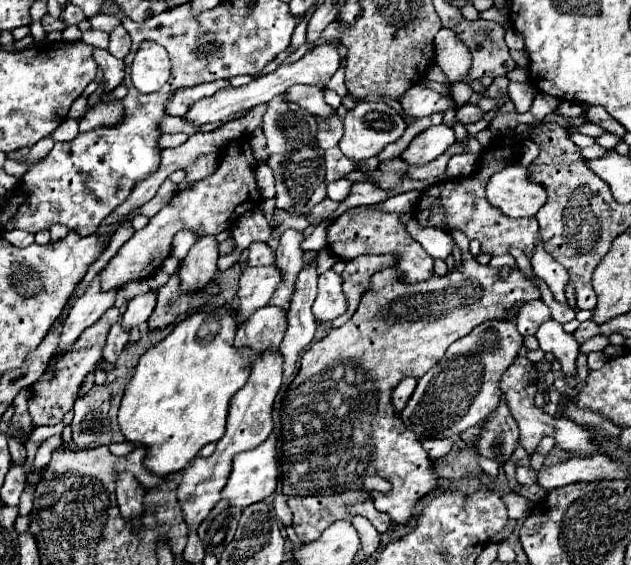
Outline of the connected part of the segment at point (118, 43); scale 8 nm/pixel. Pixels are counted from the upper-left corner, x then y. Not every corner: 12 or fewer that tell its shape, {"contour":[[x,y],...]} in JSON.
{"contour":[[123,26],[109,34],[108,51],[125,58],[131,50],[131,38]]}

